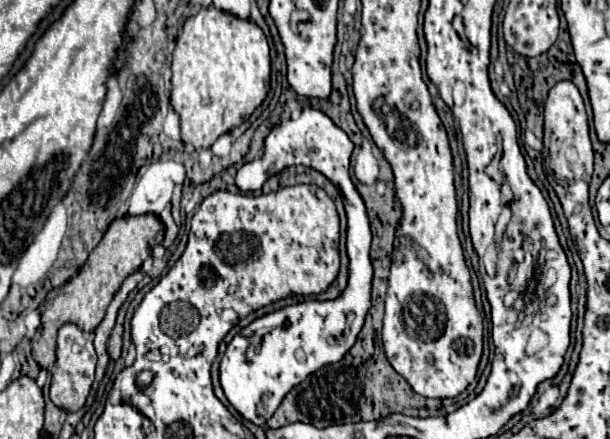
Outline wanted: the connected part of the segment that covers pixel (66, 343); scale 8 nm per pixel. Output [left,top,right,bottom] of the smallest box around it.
[50,324,96,412]

